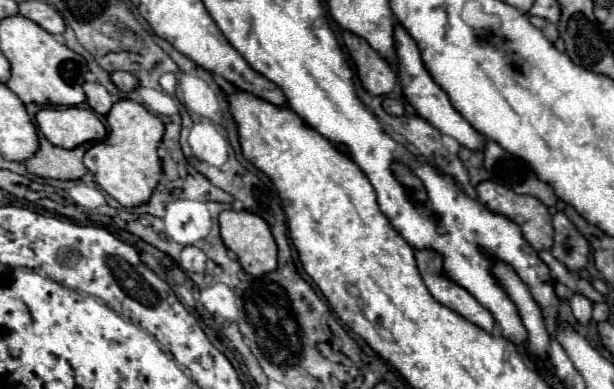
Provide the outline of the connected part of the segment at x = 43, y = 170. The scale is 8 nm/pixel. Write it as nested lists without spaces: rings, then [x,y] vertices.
[[[40,137],[38,151],[30,159],[26,159],[24,165],[32,175],[38,177],[80,179],[86,173],[86,167],[82,163],[84,151],[84,145],[78,145],[74,149],[62,149],[46,141],[46,137]]]

